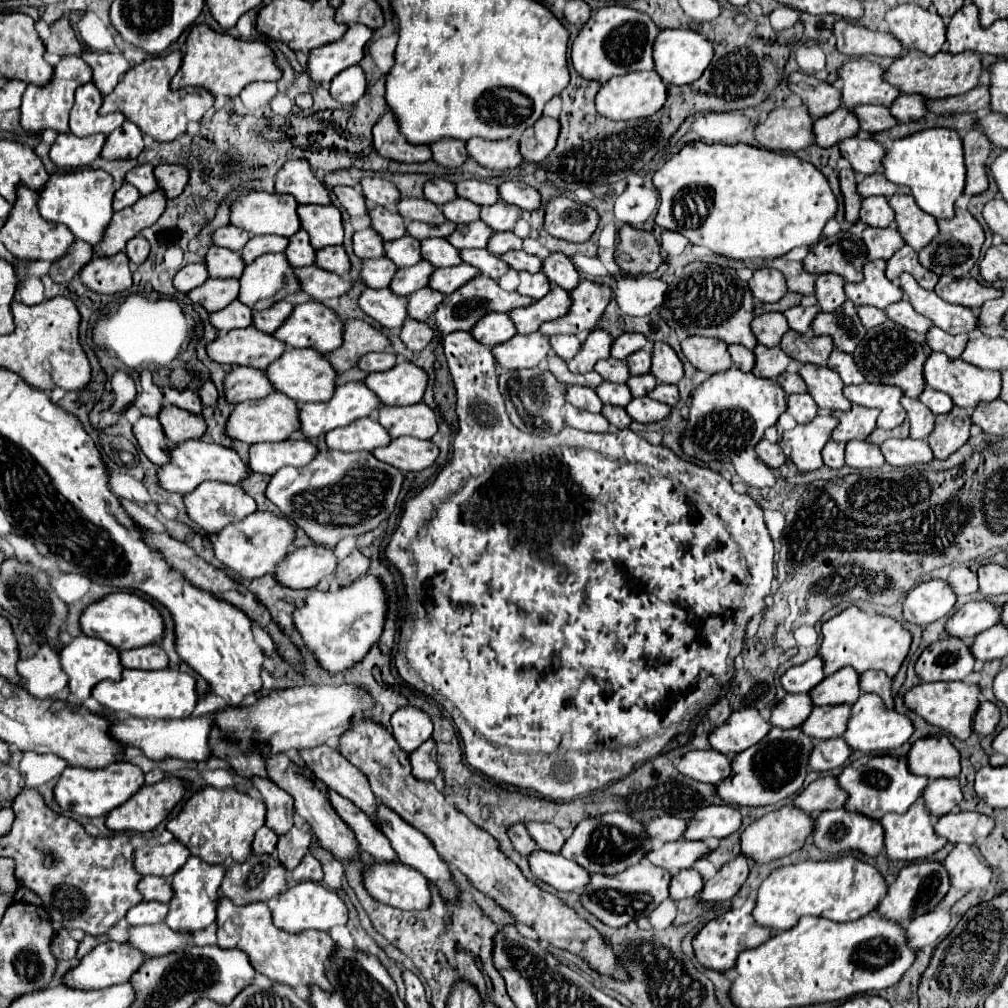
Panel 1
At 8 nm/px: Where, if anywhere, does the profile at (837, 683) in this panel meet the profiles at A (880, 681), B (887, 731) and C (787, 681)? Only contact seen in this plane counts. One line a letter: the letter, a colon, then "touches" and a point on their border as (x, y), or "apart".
A: touches (859, 683)
B: touches (857, 699)
C: touches (817, 684)

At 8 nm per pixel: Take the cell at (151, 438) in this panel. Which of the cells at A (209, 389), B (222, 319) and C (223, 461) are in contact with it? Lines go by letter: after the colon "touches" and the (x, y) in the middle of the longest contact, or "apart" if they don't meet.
A: apart
B: apart
C: touches (168, 457)

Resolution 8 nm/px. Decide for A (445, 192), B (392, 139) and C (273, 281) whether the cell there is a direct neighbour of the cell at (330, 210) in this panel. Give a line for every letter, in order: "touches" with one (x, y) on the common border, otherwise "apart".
A: apart
B: apart
C: apart

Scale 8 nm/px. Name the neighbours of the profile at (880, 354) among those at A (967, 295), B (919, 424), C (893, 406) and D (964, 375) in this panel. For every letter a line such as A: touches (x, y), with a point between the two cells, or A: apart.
A: apart
B: touches (910, 397)
C: touches (886, 383)
D: touches (922, 369)

